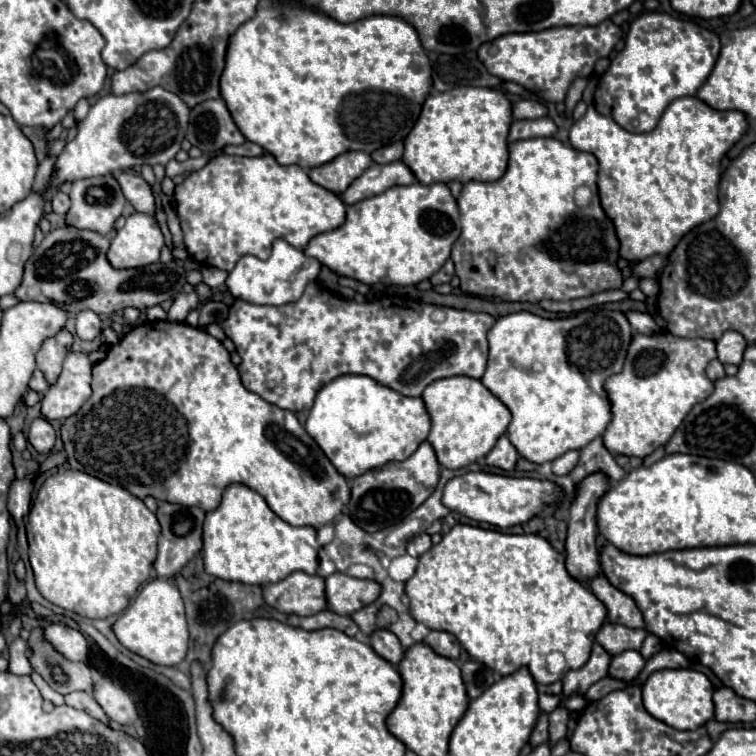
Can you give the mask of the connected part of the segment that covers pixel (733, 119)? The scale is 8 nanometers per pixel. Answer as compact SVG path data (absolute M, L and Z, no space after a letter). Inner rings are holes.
M697 97L675 99L661 115L657 127L647 133L629 133L619 127L611 117L599 115L593 107L571 127L569 143L577 151L593 153L599 161L597 187L605 215L613 221L619 239L619 255L627 261L641 261L651 255L667 257L679 239L719 213L717 187L721 175L723 155L745 133L747 119L739 111L717 111L699 101Z

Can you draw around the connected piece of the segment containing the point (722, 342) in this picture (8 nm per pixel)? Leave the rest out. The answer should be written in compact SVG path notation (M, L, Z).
M725 331L721 335L721 339L715 341L717 345L717 359L725 365L725 363L733 363L739 365L743 359L743 351L747 347L745 339L737 333L737 331Z

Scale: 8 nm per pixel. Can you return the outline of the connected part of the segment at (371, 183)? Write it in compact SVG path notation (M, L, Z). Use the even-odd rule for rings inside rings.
M395 161L389 165L373 163L343 193L339 193L339 197L343 203L351 205L361 199L379 195L393 185L411 185L411 183L415 183L415 175L411 173L411 169L405 163L401 163L401 161Z

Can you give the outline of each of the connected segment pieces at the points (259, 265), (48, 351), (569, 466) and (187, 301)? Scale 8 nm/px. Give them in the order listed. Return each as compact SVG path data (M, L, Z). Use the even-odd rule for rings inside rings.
M277 239L273 243L273 251L269 255L269 259L257 259L253 255L243 255L235 269L229 271L227 275L227 289L231 291L233 297L243 299L247 303L253 305L283 305L283 303L291 303L295 299L299 299L299 295L303 295L303 289L309 281L315 281L319 275L321 263L313 257L307 257L301 249L291 247L287 241Z
M67 327L59 329L53 337L43 341L37 353L37 367L45 373L49 383L55 383L55 379L59 377L59 371L63 367L67 353L71 351L71 345L73 345L73 335L67 331Z
M567 451L565 455L557 457L557 459L551 463L551 465L553 465L553 473L555 473L555 475L567 475L567 473L571 473L571 471L575 469L577 461L579 461L579 451Z
M179 293L179 295L175 297L171 309L169 309L167 319L169 319L169 321L177 321L177 323L183 323L185 317L187 317L187 313L189 313L191 309L195 309L197 305L199 305L199 299L197 299L195 293Z

